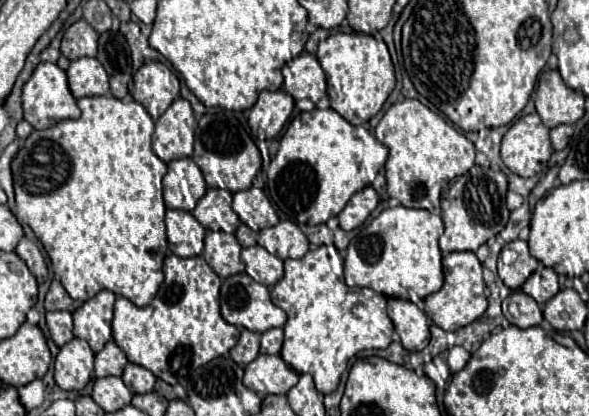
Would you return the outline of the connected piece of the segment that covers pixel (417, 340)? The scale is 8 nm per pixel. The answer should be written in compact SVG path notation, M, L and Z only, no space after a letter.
M401 298L387 300L387 314L395 324L401 344L409 352L419 352L429 344L429 324L423 310Z

